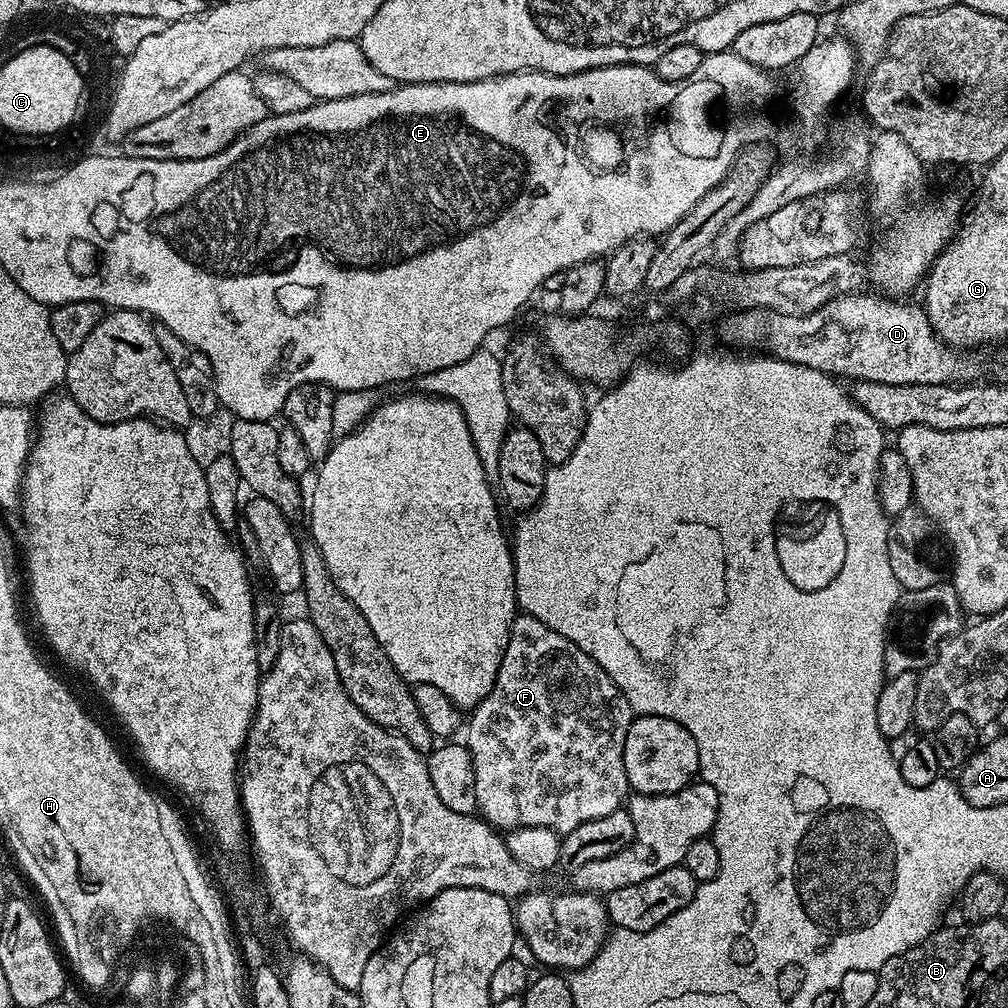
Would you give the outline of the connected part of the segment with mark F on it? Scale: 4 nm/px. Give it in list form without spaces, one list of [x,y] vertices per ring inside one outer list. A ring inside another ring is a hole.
[[[527,614],[517,615],[516,619],[512,622],[512,629],[508,635],[508,644],[504,648],[504,657],[502,658],[502,666],[498,666],[498,678],[494,682],[494,686],[490,690],[490,694],[484,701],[477,704],[475,708],[471,709],[469,718],[466,720],[466,730],[468,726],[468,740],[466,739],[466,747],[468,753],[472,755],[472,769],[474,770],[474,790],[476,791],[476,806],[479,815],[483,817],[487,823],[491,824],[497,830],[515,830],[518,828],[548,828],[550,831],[557,834],[563,834],[574,830],[578,826],[582,826],[582,822],[590,822],[594,818],[606,818],[606,814],[611,812],[621,811],[622,805],[620,804],[629,795],[630,789],[628,787],[628,775],[626,774],[626,766],[624,765],[624,747],[626,746],[626,734],[630,730],[634,713],[630,702],[626,702],[626,698],[622,694],[622,690],[618,690],[618,686],[610,678],[610,674],[606,674],[606,670],[602,670],[602,666],[598,666],[598,662],[590,654],[586,654],[586,650],[578,650],[578,646],[574,646],[574,642],[570,642],[570,638],[562,638],[562,634],[558,634],[554,630],[550,630],[538,618]]]

